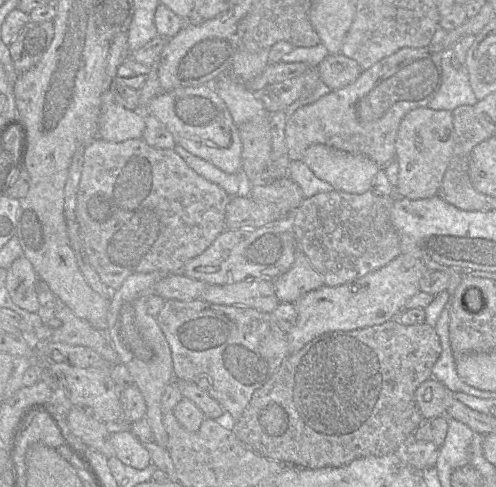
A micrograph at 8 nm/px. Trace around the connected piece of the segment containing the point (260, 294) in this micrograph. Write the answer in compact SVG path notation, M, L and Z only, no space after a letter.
M246 279L227 285L208 285L201 300L217 305L254 308L272 313L279 305L273 281Z

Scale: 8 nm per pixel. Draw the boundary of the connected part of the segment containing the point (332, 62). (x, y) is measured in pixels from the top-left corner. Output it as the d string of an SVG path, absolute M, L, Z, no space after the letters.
M342 53L328 54L316 68L322 82L336 90L354 82L362 72L360 65Z

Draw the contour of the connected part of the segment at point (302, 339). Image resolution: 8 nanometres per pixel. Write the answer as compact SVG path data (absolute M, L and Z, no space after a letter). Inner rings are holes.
M400 253L385 266L351 282L340 286L324 285L306 293L294 302L297 322L287 333L289 355L324 333L365 328L397 318L406 302L420 291L419 282L426 271L423 261L410 254Z

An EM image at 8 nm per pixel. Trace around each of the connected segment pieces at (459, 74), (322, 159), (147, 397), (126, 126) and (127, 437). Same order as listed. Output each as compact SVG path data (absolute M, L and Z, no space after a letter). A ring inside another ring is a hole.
M468 35L443 52L441 57L442 83L436 95L428 103L428 108L452 112L461 105L474 106L477 103L478 99L471 88L466 66L467 51L474 40L475 35ZM453 57L460 62L458 68L452 65Z
M324 144L309 146L302 161L312 170L315 176L330 183L335 190L361 194L371 190L379 166L368 156L341 151Z
M156 272L134 273L126 278L122 286L112 292L107 313L107 335L133 378L146 404L146 416L157 445L166 448L168 434L163 426L161 399L165 388L174 380L170 346L155 317L147 311L147 301L154 295L157 281L166 276Z
M113 102L104 110L100 117L98 137L109 142L123 142L128 139L143 137L146 112L129 110Z
M126 422L109 425L112 428L112 445L117 457L123 464L143 470L150 464L151 457L144 445L133 435Z

